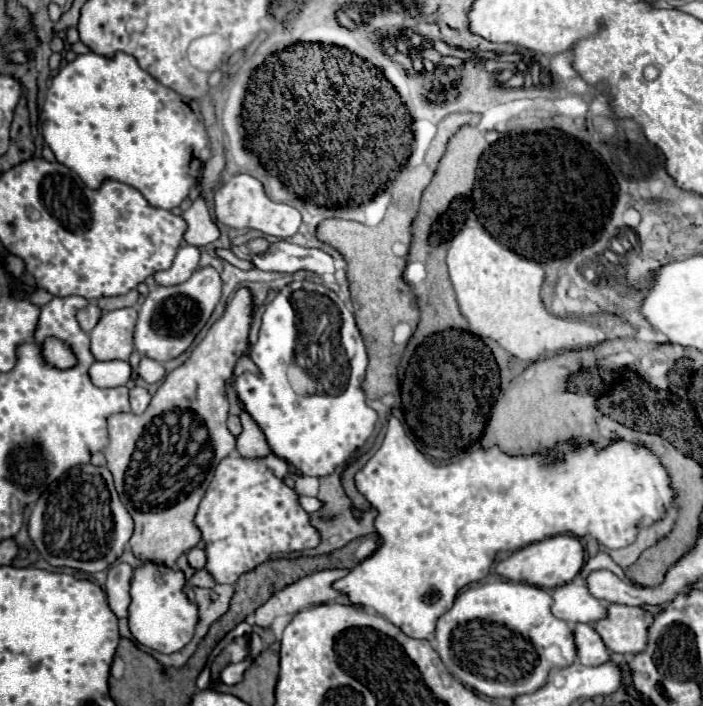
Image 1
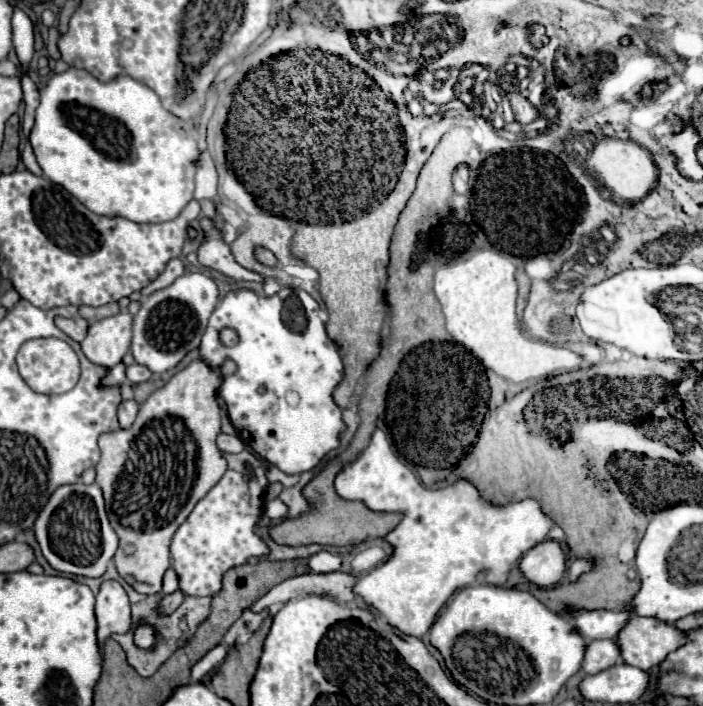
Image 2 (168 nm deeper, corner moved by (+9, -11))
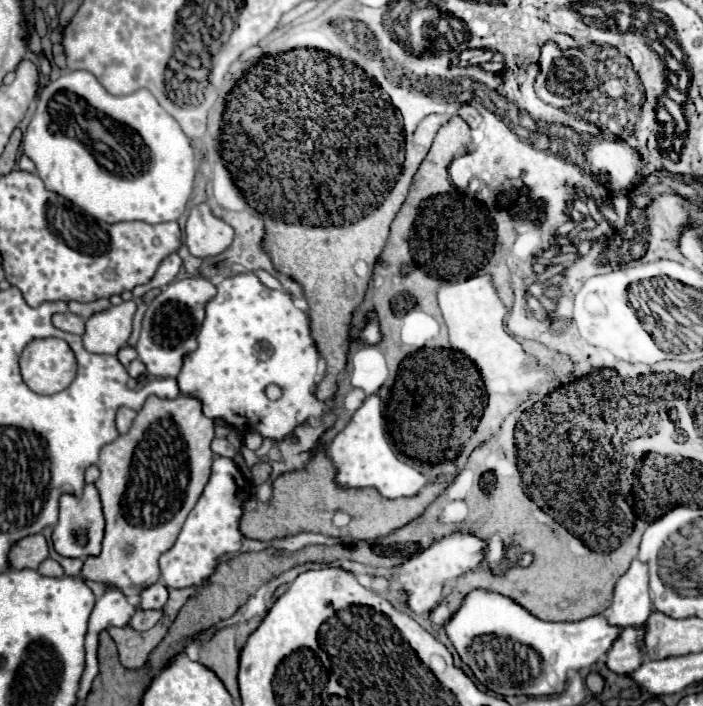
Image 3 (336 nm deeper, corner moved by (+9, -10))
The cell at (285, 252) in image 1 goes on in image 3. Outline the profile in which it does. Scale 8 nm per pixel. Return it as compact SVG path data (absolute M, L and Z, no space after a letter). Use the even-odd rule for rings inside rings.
M198 204L192 208L184 232L184 242L190 254L196 258L210 258L222 254L234 238L232 226L216 218L208 204Z

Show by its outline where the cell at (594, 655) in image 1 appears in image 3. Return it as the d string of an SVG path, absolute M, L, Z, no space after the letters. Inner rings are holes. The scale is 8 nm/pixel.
M622 628L614 646L606 652L606 668L614 674L628 674L636 670L642 658L642 628Z

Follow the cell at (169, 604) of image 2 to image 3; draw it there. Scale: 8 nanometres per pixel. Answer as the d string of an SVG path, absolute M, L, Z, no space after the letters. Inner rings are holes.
M138 610L138 612L132 616L130 626L132 626L134 630L144 632L144 630L150 630L160 618L162 618L162 610Z

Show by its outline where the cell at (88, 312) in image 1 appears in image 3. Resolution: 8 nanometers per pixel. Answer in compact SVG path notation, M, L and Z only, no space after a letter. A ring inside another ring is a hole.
M70 312L54 314L52 324L58 326L60 330L64 330L64 332L72 332L72 334L78 334L78 336L84 334L84 320L78 318L76 314L70 314Z

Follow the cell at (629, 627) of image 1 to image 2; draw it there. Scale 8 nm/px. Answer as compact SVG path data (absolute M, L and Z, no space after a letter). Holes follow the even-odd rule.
M632 615L622 635L618 635L622 661L646 671L658 667L668 653L676 651L686 641L686 631L680 631L672 623L640 615Z

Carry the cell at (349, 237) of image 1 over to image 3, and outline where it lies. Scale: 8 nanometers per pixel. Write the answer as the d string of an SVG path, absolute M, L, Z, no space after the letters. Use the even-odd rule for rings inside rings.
M432 114L424 118L414 136L406 140L406 160L402 166L402 176L394 184L388 198L382 202L380 208L376 208L372 214L364 216L358 222L344 224L344 226L302 226L302 224L286 224L276 220L266 220L266 238L264 238L264 250L270 254L272 264L278 272L284 272L298 280L304 286L306 300L310 304L310 330L316 340L316 346L320 354L326 358L326 376L316 388L316 396L322 402L334 400L336 388L338 388L338 376L346 370L346 356L350 348L350 322L352 312L360 306L364 300L368 282L372 278L374 264L384 250L390 224L400 210L402 202L406 200L412 176L416 174L420 162L426 158L432 140L436 136L436 130L448 120L448 116Z

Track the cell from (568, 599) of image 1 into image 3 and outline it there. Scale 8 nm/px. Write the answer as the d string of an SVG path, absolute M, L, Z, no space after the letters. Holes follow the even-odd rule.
M634 560L622 582L614 588L614 602L606 610L606 618L612 626L642 626L652 612L648 594L648 568L640 560Z

